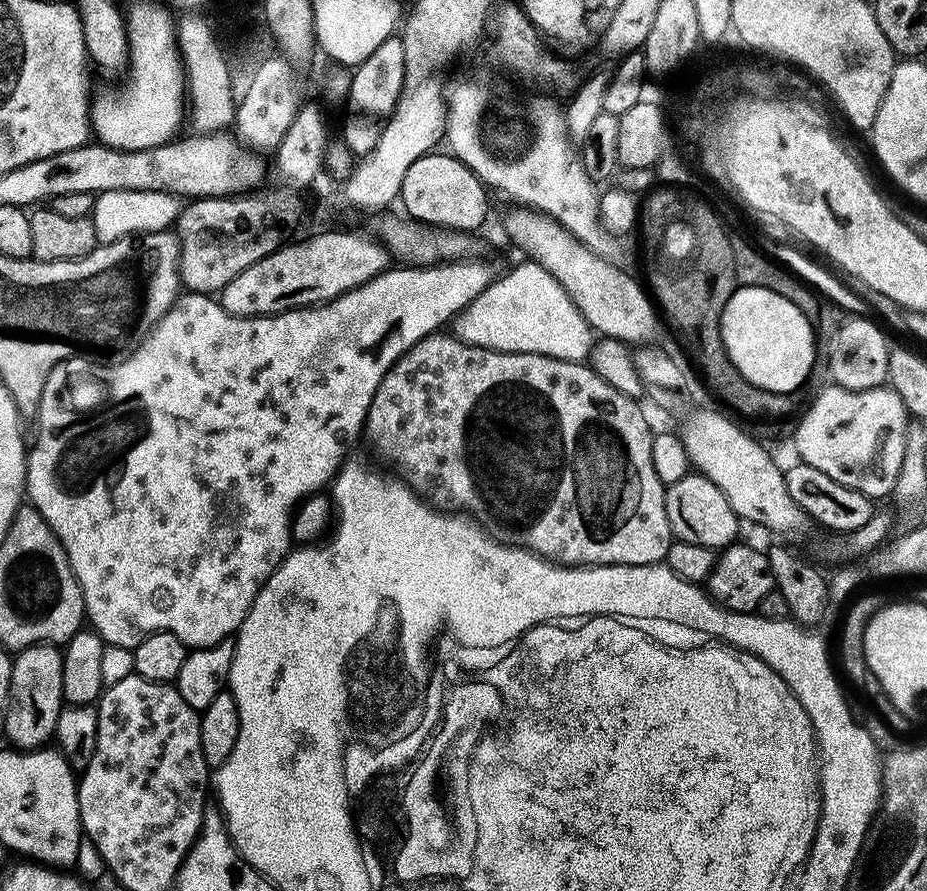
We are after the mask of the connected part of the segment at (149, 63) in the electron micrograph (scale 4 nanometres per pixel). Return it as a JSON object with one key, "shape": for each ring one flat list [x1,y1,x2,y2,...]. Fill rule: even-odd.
{"shape":[[140,6,134,8,131,12,127,13,126,25,128,33,128,51,129,51,129,65,128,75,130,78,127,80,121,92,104,92,96,97,93,97,89,105,89,125,95,139,102,144,107,145,108,148,122,149,124,152,142,152,146,149,157,148,158,145,167,144,175,139,176,133,182,118,186,116,186,79,185,68,182,62,181,53,178,49,177,36,176,36,176,22,173,15,170,16,169,12,158,6]]}

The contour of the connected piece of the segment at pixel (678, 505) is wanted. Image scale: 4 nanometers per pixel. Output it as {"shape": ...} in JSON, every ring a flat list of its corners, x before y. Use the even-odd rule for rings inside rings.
{"shape":[[699,474,683,476,678,482,665,487,664,501,666,518,670,518,675,539,723,550,739,537,736,535,740,532,742,521,734,514,730,502,726,502,726,494,722,494,722,490,718,490,710,478]]}

